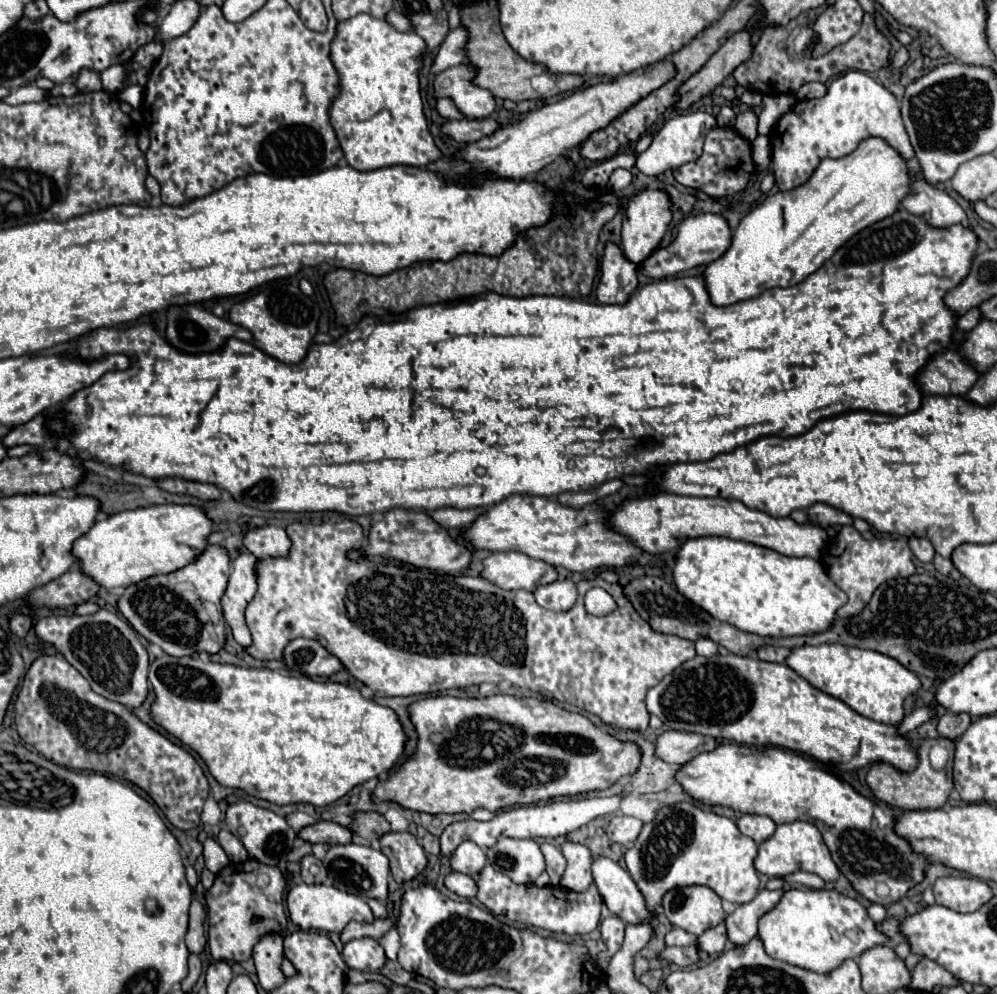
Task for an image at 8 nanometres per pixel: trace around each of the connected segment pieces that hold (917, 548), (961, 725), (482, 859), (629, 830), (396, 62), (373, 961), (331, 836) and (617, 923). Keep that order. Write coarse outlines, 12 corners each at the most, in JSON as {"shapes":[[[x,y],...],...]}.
{"shapes":[[[912,537],[910,549],[916,559],[934,559],[934,547],[928,539]],[[944,713],[938,733],[956,741],[972,723],[968,713]],[[472,841],[450,855],[452,871],[478,875],[486,853]],[[614,815],[606,835],[616,843],[632,843],[640,835],[642,821]],[[338,23],[330,123],[350,167],[442,157],[420,95],[426,41]],[[370,937],[348,941],[342,957],[350,969],[378,971],[384,949]],[[318,821],[298,831],[308,843],[350,843],[350,829]],[[616,915],[600,923],[608,953],[616,953],[624,939],[624,921]]]}

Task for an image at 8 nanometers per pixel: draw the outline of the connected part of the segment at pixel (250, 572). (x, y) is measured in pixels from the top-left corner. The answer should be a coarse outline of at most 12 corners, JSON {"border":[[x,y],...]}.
{"border":[[252,553],[232,565],[222,597],[224,619],[234,639],[248,647],[244,609],[258,591]]}

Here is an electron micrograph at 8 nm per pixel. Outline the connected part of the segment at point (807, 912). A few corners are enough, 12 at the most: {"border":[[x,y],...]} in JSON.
{"border":[[794,887],[760,917],[770,957],[814,973],[886,943],[856,899]]}

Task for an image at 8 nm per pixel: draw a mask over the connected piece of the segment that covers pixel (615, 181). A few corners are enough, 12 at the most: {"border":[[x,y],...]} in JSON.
{"border":[[616,169],[608,186],[615,191],[627,187],[632,174],[626,169]]}

